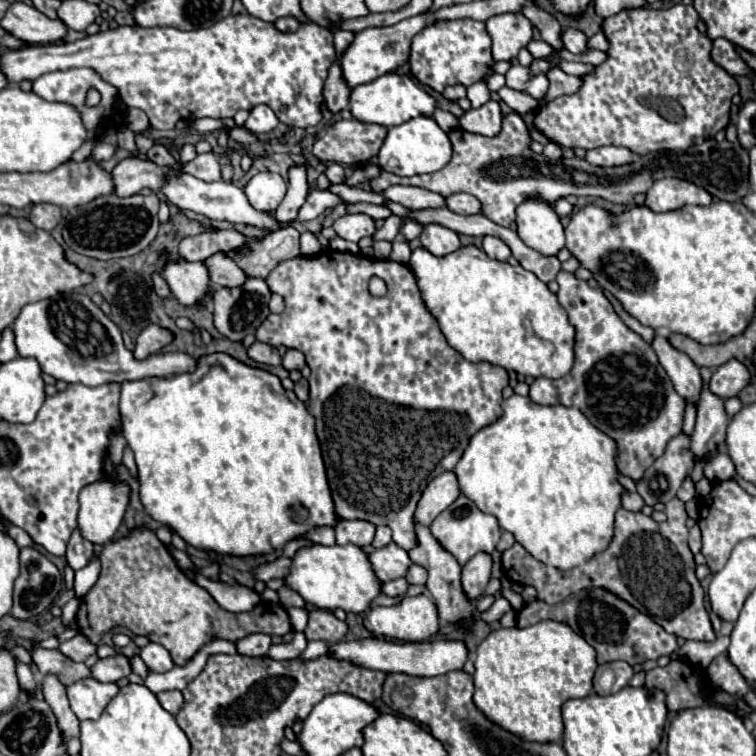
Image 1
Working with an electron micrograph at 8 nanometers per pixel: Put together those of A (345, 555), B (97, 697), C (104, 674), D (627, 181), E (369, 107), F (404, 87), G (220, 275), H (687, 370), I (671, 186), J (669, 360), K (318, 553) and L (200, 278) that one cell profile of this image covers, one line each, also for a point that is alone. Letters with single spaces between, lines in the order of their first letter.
A K
B
C
D
E F
G
H J
I
L

